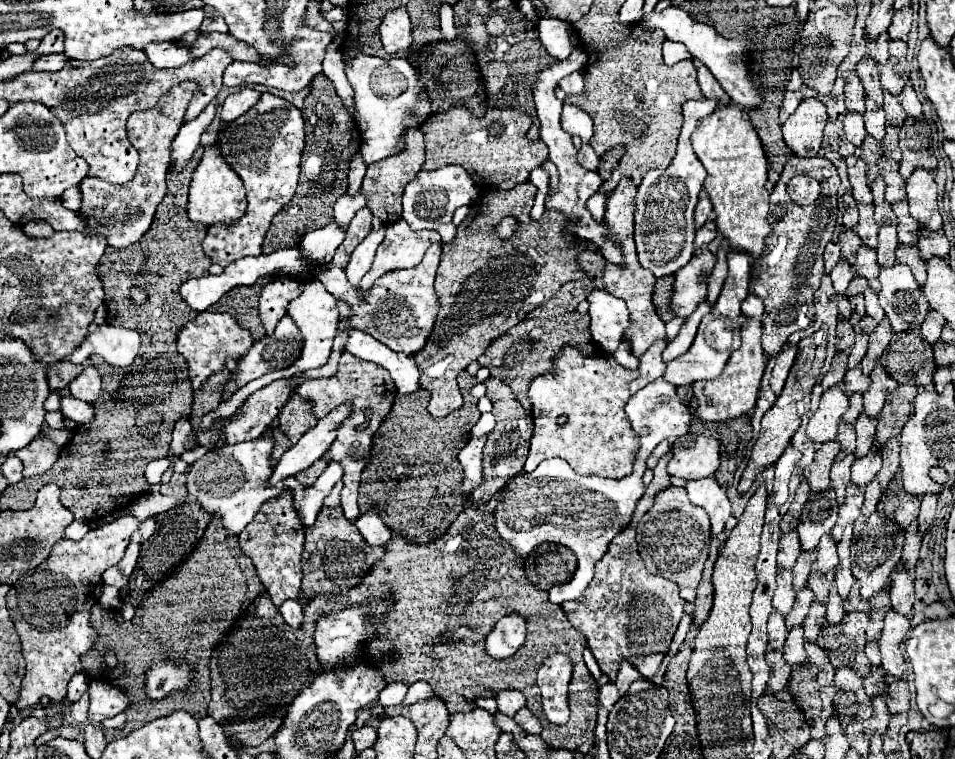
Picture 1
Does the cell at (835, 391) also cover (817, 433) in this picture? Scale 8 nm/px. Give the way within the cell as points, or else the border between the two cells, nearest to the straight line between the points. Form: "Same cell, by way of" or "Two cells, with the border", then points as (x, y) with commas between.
Same cell, by way of (826, 423)

